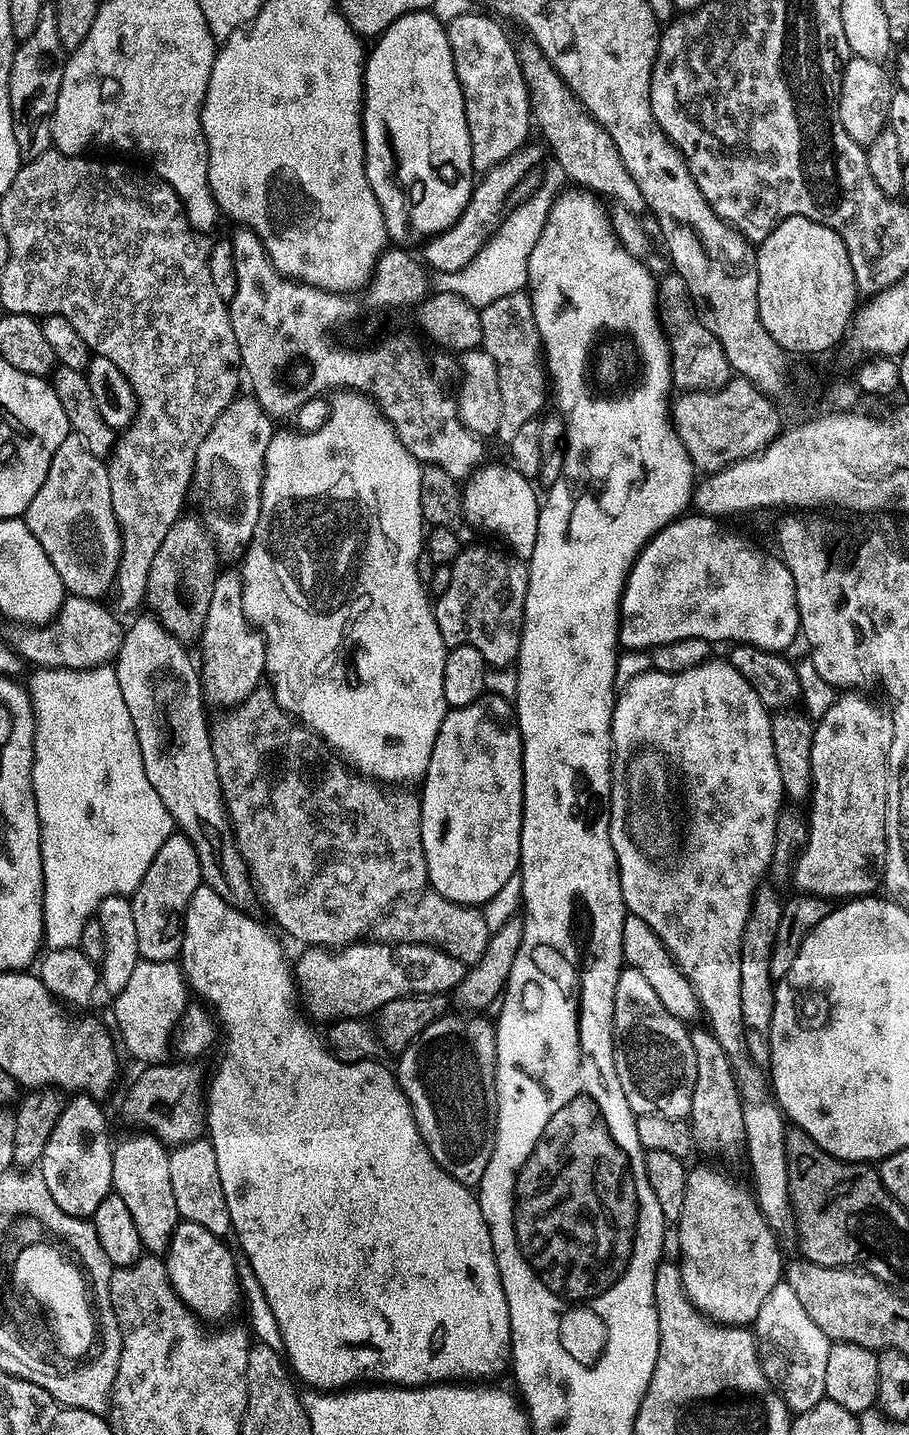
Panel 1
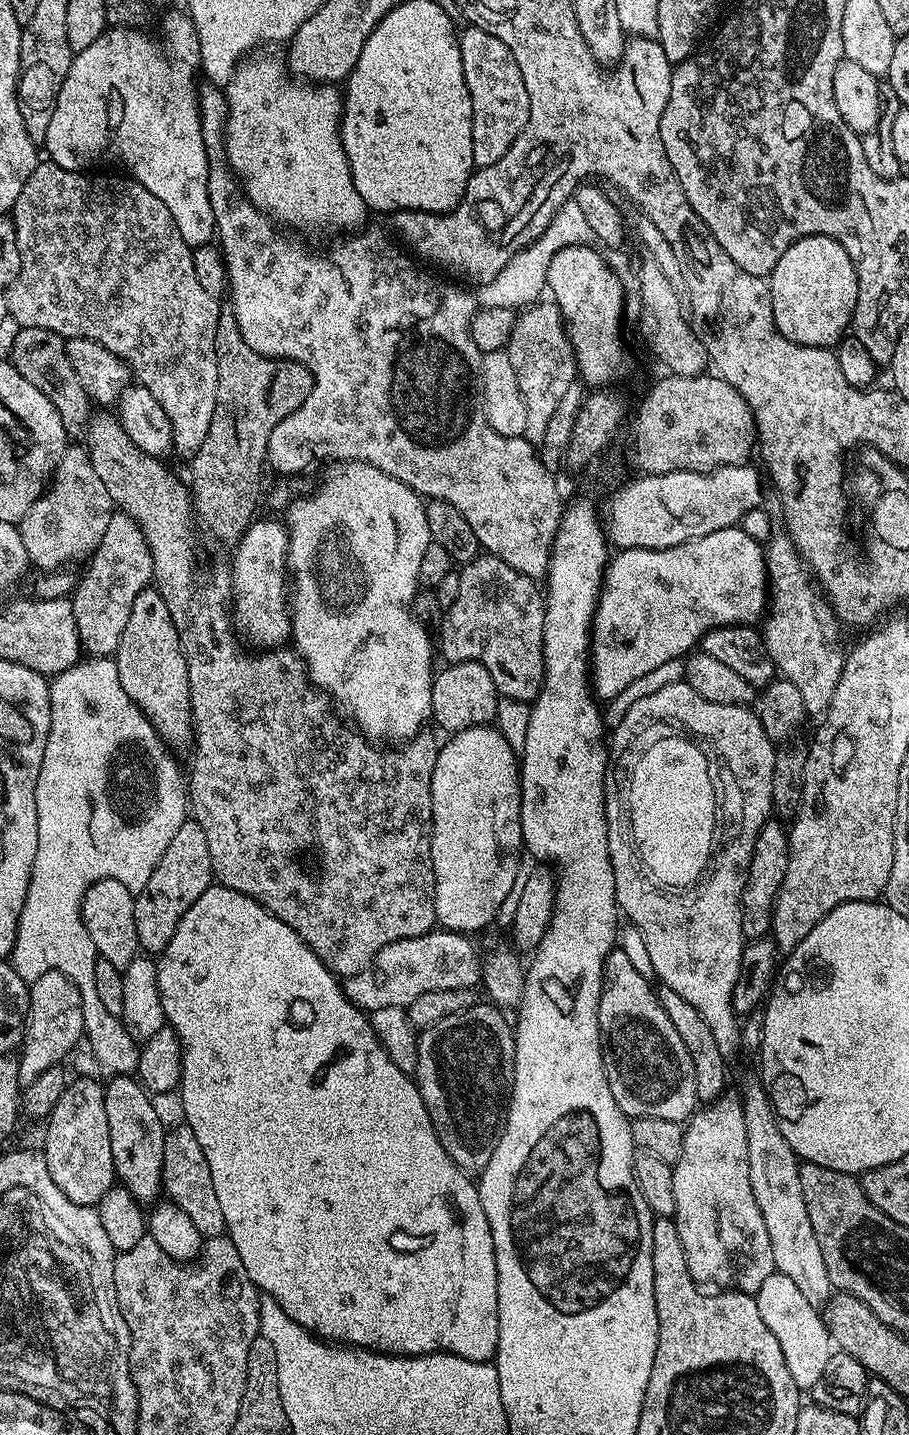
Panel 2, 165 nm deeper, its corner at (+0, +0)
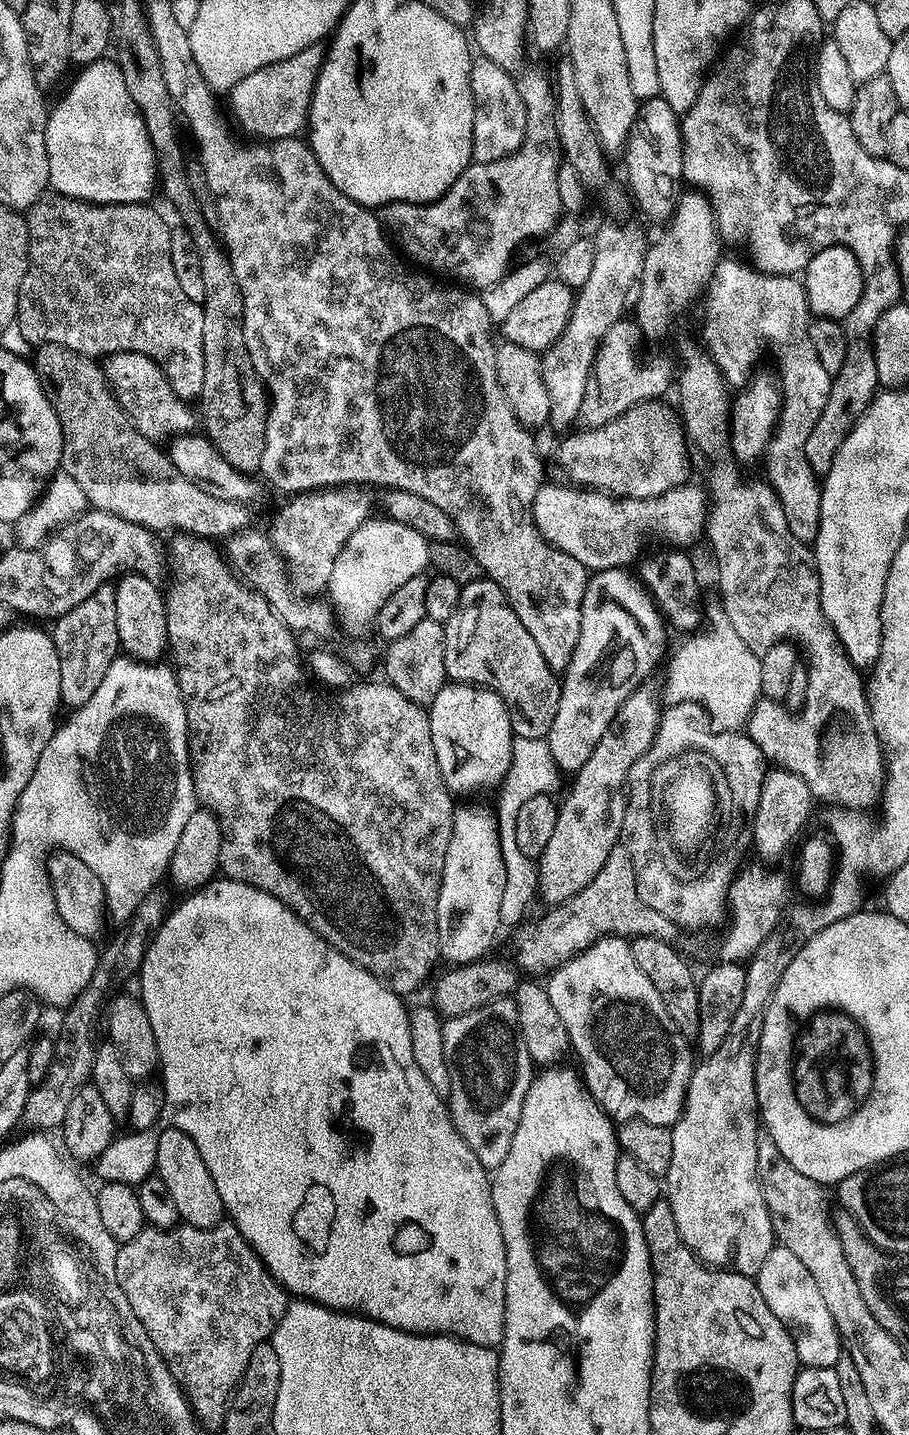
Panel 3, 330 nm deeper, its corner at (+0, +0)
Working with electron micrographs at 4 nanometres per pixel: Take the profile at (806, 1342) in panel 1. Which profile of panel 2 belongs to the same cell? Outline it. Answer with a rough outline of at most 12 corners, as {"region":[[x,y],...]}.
{"region":[[778,1271],[754,1295],[797,1389],[834,1348],[817,1305]]}

